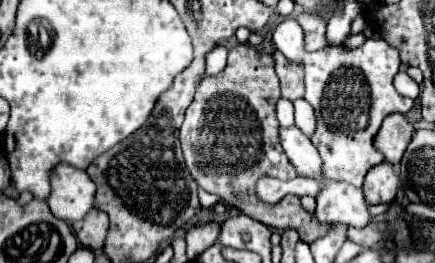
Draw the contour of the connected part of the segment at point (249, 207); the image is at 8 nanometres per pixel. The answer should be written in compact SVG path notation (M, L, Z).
M240 43L228 51L228 63L222 73L200 81L180 127L180 145L186 157L186 167L202 189L218 195L226 205L240 209L240 213L266 227L278 231L288 227L296 229L302 241L312 243L326 235L330 227L318 223L312 213L306 213L296 195L288 195L280 203L268 205L254 193L254 183L262 175L278 179L294 179L298 175L278 141L278 121L274 113L278 99L280 87L272 55L258 53L254 47Z

